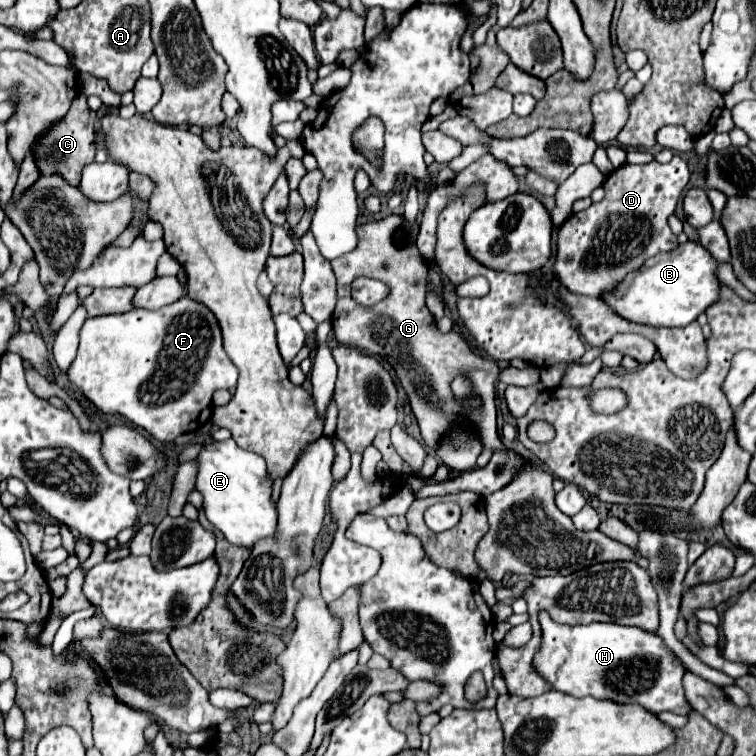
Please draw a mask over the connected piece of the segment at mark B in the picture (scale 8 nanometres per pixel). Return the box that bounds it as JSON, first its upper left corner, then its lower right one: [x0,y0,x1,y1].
[602,242,718,326]

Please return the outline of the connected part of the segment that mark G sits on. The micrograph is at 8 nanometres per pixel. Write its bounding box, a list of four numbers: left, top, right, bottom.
[332,216,504,450]

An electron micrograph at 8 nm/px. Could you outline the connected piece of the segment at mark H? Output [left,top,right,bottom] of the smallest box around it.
[534,614,690,714]

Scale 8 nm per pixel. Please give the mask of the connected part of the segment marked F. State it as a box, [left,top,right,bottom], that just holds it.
[68,296,238,442]

